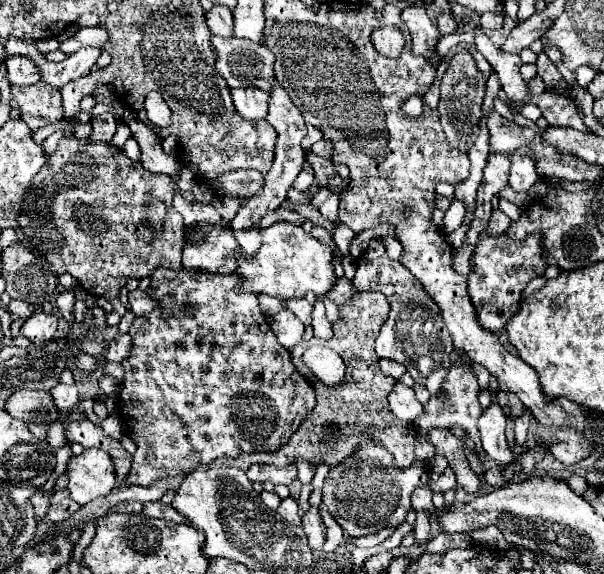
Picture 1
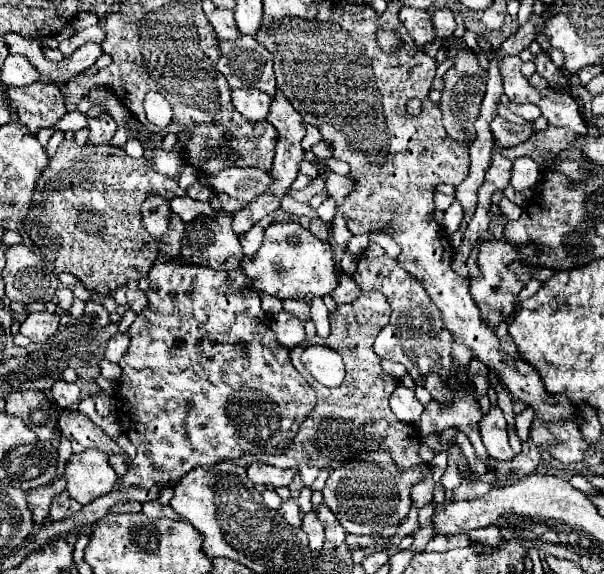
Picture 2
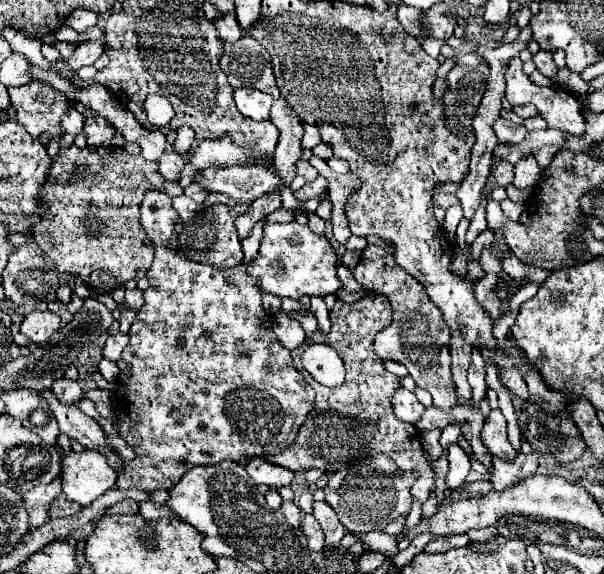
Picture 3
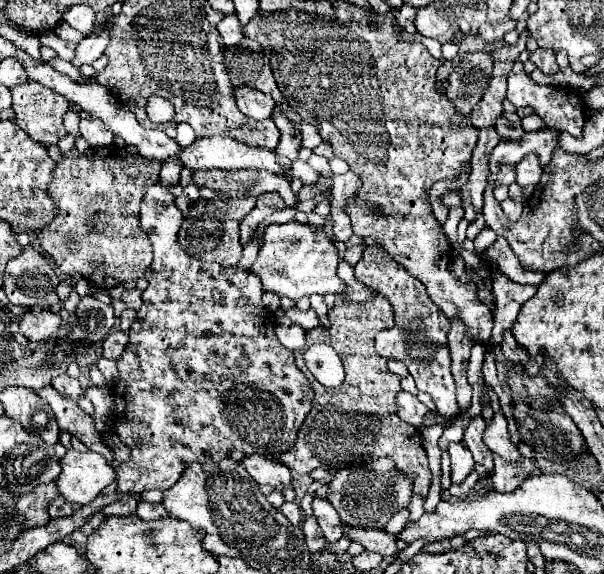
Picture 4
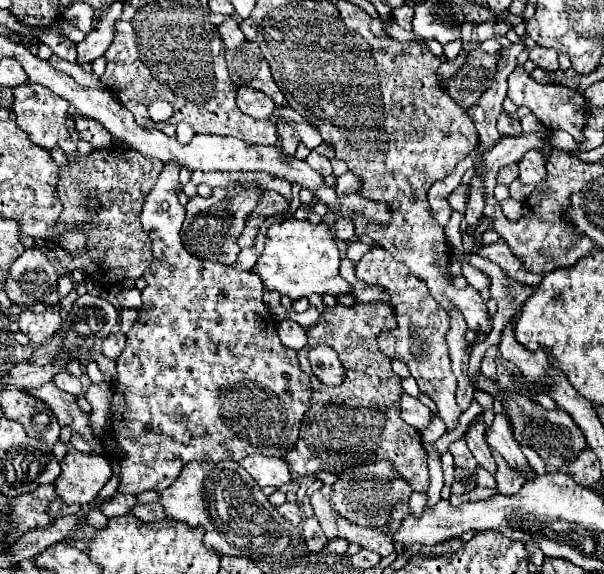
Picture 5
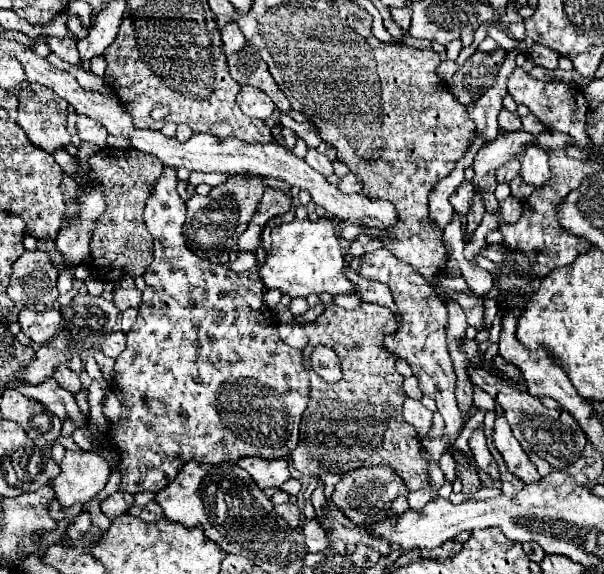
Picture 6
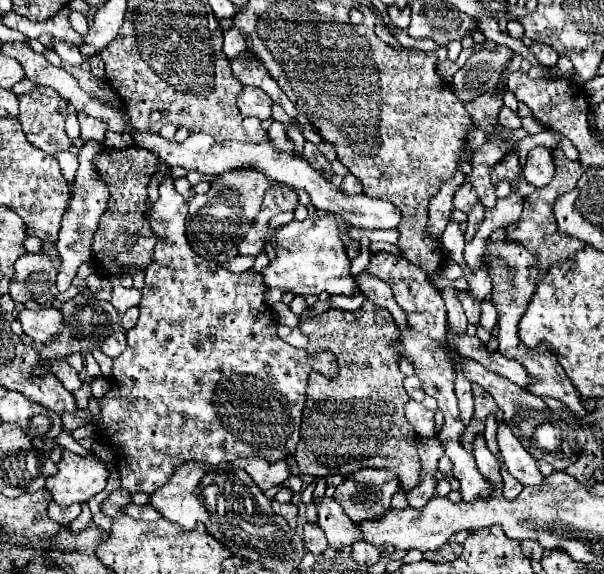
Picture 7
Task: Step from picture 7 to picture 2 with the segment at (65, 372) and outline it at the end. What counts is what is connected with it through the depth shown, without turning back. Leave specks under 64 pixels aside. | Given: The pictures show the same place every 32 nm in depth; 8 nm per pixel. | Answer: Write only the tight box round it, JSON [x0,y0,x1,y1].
[52,380,80,408]

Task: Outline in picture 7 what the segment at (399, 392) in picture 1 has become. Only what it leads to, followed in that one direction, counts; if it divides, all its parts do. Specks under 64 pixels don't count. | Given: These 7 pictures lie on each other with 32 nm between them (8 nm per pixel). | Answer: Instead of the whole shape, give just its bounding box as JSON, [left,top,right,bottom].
[404,400,438,438]

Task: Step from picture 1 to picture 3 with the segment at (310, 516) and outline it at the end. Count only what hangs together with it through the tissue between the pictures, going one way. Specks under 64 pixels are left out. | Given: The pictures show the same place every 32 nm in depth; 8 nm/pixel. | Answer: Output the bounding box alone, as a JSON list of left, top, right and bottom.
[302,514,324,552]

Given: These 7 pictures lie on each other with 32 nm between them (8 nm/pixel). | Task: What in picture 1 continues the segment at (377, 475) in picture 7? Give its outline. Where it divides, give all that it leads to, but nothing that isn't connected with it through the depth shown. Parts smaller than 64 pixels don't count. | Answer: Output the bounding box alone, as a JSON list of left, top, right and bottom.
[322,444,428,536]

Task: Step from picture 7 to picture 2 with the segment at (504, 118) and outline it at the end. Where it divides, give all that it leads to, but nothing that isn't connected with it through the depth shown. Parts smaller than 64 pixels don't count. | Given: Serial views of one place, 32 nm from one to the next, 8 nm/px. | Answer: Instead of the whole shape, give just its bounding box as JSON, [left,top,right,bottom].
[490,116,532,148]

